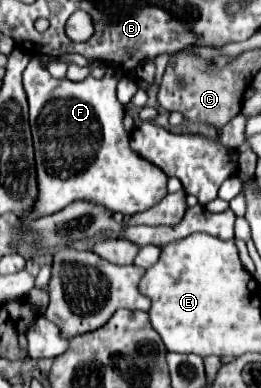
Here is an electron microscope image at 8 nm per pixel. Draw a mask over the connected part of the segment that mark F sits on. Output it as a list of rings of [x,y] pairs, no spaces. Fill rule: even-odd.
[[[37,56],[31,58],[29,66],[25,68],[22,74],[22,82],[25,94],[27,94],[27,100],[29,100],[29,118],[31,118],[31,134],[33,134],[33,142],[35,142],[35,162],[37,162],[37,180],[39,180],[39,198],[37,198],[37,202],[35,202],[33,216],[53,214],[53,212],[65,208],[67,204],[71,204],[71,202],[75,202],[75,200],[99,202],[99,204],[111,208],[113,212],[121,212],[121,214],[125,214],[125,216],[133,216],[133,214],[137,214],[137,212],[143,212],[143,210],[147,210],[147,208],[151,208],[153,204],[157,204],[157,202],[167,194],[167,188],[165,188],[167,176],[165,176],[157,166],[153,166],[153,164],[149,164],[147,160],[143,160],[141,156],[137,156],[137,152],[133,152],[131,146],[129,146],[131,136],[129,136],[129,132],[127,132],[125,126],[123,126],[125,110],[123,110],[123,104],[117,100],[117,94],[115,94],[115,86],[117,86],[117,82],[119,82],[119,78],[121,78],[121,74],[119,74],[117,70],[109,68],[109,70],[105,72],[105,76],[99,78],[99,80],[97,80],[97,78],[91,78],[91,76],[85,78],[85,80],[81,80],[81,82],[71,82],[71,80],[65,80],[65,78],[63,78],[63,80],[57,80],[57,78],[53,78],[53,76],[45,70],[45,66],[41,64],[41,58],[37,58]]]

